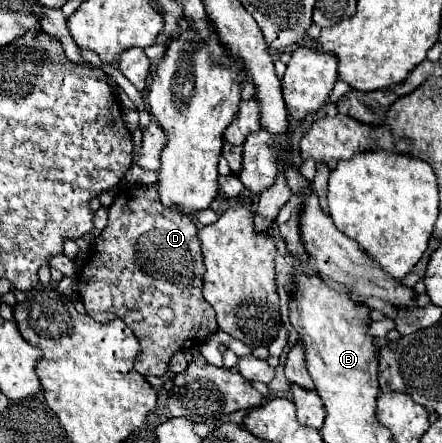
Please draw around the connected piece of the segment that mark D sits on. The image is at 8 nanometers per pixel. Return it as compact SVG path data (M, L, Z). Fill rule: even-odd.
M133 186L117 194L113 206L109 208L109 222L105 230L95 238L87 264L77 276L79 296L87 308L87 314L97 322L111 322L121 318L137 336L141 352L135 356L135 370L141 376L163 376L171 356L179 350L191 350L205 342L205 334L217 330L217 320L213 308L201 296L203 284L203 256L197 238L197 228L193 220L183 216L179 210L167 210L159 202L157 186Z

